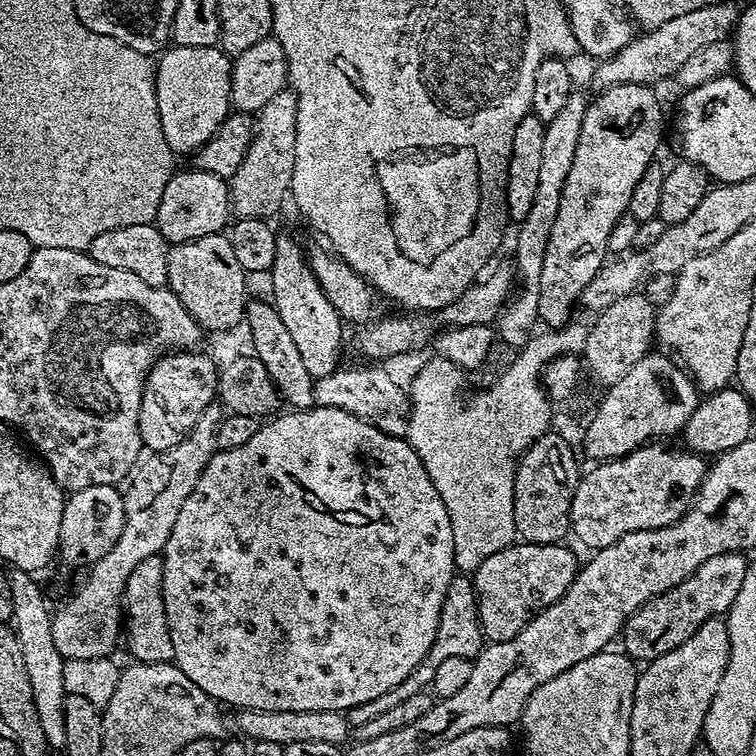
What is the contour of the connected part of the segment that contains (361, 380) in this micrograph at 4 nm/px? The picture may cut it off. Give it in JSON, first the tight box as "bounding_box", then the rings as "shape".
{"bounding_box":[313,364,411,436],"shape":[[[369,364],[362,368],[341,367],[330,375],[317,377],[313,385],[313,401],[319,407],[346,410],[362,417],[392,436],[404,436],[408,428],[411,399],[404,389],[390,376],[384,367]]]}

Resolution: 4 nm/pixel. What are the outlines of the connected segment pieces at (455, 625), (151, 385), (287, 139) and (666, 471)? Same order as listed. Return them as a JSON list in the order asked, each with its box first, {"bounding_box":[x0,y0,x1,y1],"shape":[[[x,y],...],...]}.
[{"bounding_box":[346,574,485,729],"shape":[[[464,574],[453,575],[450,586],[446,586],[444,595],[444,605],[441,608],[440,621],[438,622],[438,634],[422,662],[413,670],[405,680],[394,690],[382,694],[382,698],[374,698],[370,702],[362,702],[362,706],[354,706],[348,709],[346,719],[353,729],[360,728],[363,724],[368,724],[371,720],[376,720],[379,716],[384,716],[387,712],[395,710],[399,704],[407,702],[411,696],[419,694],[423,688],[427,689],[432,683],[434,674],[446,658],[462,658],[463,660],[472,660],[480,655],[485,647],[484,631],[480,628],[480,615],[476,609],[476,591],[472,586],[471,579]]]},{"bounding_box":[138,354,218,453],"shape":[[[165,354],[144,377],[144,393],[138,414],[140,443],[149,453],[177,446],[195,423],[202,410],[217,399],[218,369],[205,354]]]},{"bounding_box":[228,90,298,218],"shape":[[[283,90],[266,102],[255,117],[252,141],[228,186],[228,202],[237,217],[272,218],[283,206],[284,199],[287,196],[289,199],[294,174],[294,142],[298,138],[297,110],[295,92]]]},{"bounding_box":[570,442,706,550],"shape":[[[649,442],[616,460],[606,460],[592,466],[580,477],[574,490],[574,502],[570,506],[571,535],[577,536],[588,550],[597,550],[617,542],[624,534],[634,531],[654,531],[669,527],[691,506],[706,471],[705,457],[683,447],[663,448],[663,443]]]}]

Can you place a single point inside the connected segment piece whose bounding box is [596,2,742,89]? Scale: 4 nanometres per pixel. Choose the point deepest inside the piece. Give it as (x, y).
(657, 53)

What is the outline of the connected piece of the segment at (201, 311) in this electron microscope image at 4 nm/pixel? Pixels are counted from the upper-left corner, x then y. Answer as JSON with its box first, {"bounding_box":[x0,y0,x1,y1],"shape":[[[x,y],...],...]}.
{"bounding_box":[166,232,250,333],"shape":[[[215,232],[206,238],[194,238],[190,242],[173,244],[166,258],[167,287],[186,306],[186,310],[198,322],[205,333],[226,331],[244,318],[250,299],[244,271],[238,266],[238,258],[230,247],[227,235]]]}

